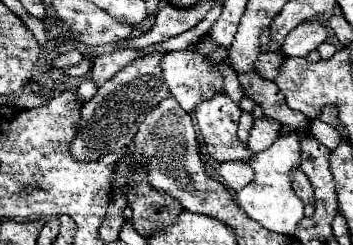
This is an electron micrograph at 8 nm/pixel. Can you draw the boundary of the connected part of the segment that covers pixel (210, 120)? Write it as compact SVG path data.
M224 93L202 101L194 109L196 125L206 145L206 153L218 161L244 161L248 163L254 155L246 143L240 143L236 129L240 121L240 107Z

